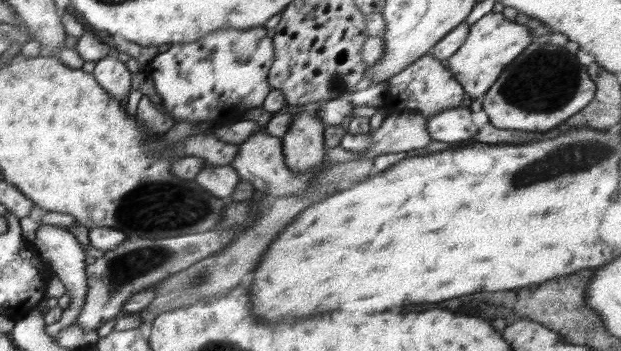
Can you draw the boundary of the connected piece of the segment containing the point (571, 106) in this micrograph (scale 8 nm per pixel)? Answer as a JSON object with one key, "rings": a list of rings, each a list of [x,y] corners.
{"rings":[[[534,39],[501,73],[497,81],[489,88],[489,91],[483,95],[483,111],[489,117],[490,125],[503,130],[524,130],[524,131],[547,131],[547,133],[553,133],[555,131],[555,125],[566,122],[573,115],[582,111],[589,103],[594,100],[594,93],[596,92],[596,83],[591,81],[586,66],[586,60],[581,54],[571,54],[565,49],[565,46],[558,46],[557,44],[548,43],[546,39],[539,40]]]}

